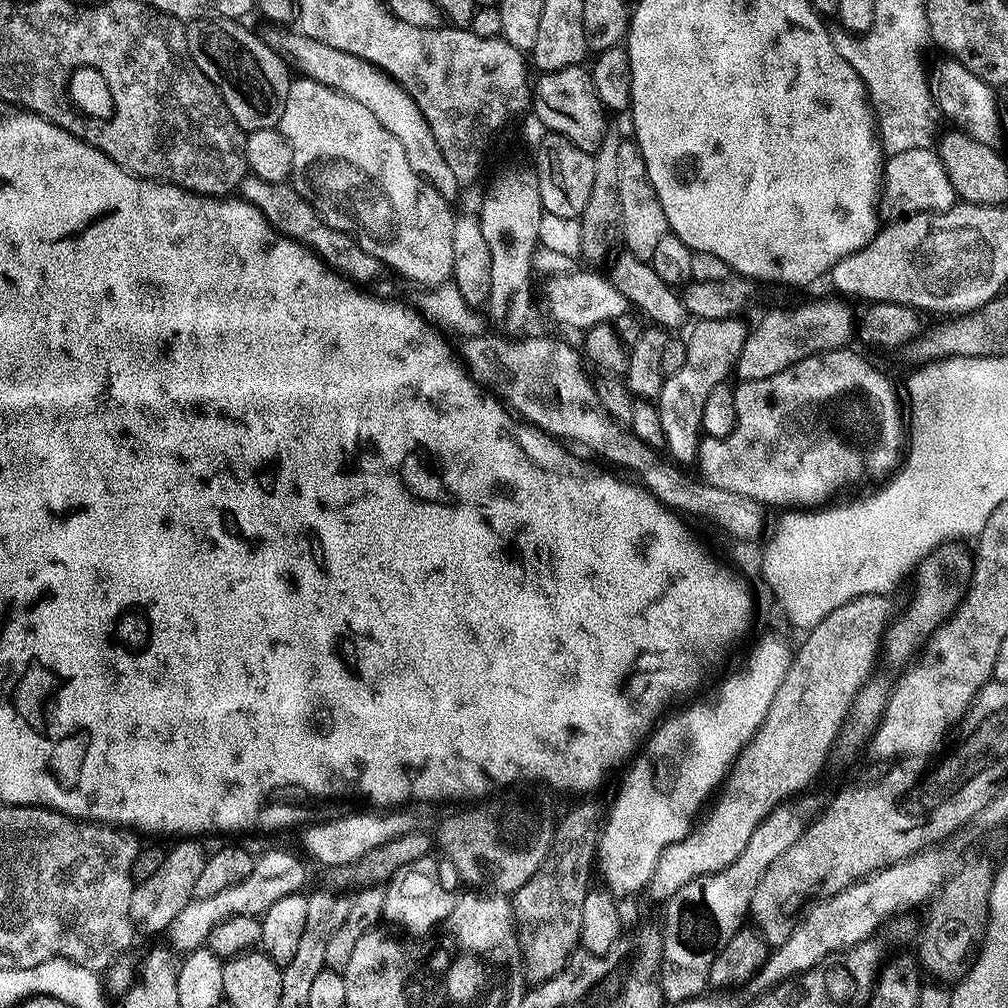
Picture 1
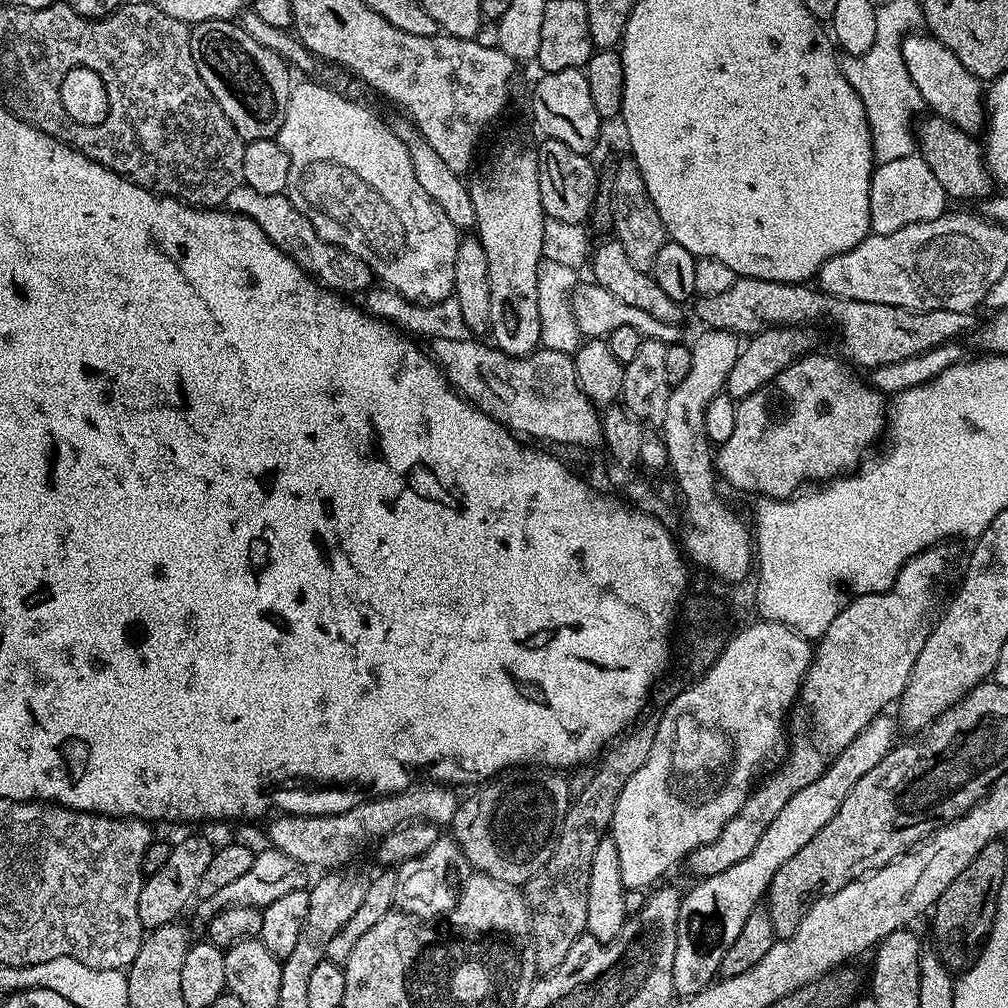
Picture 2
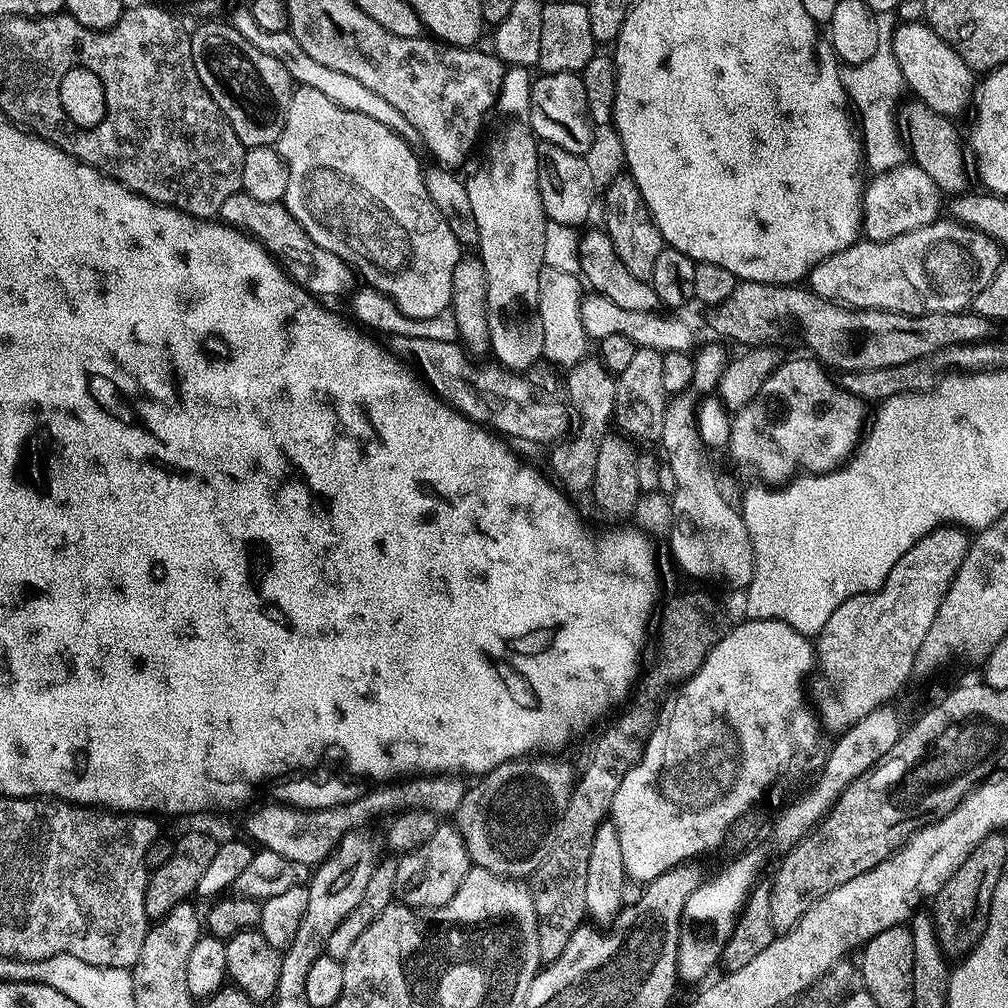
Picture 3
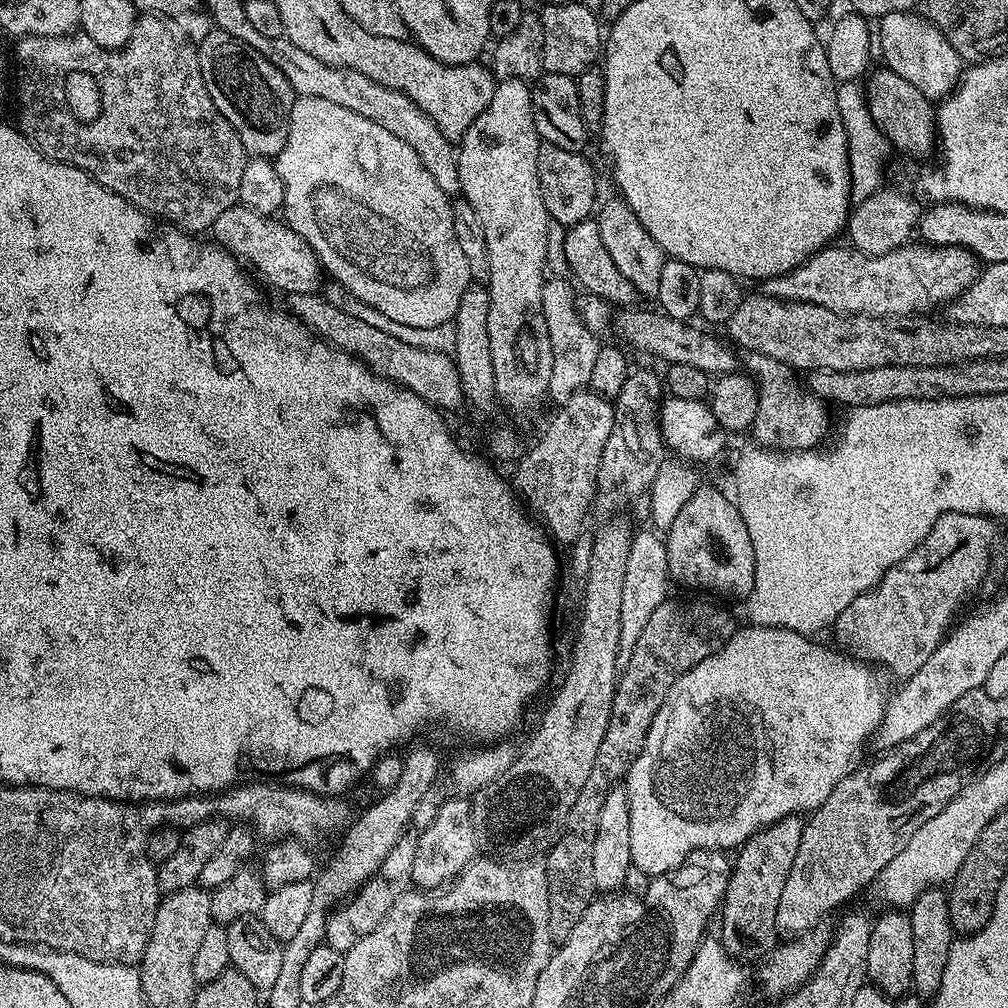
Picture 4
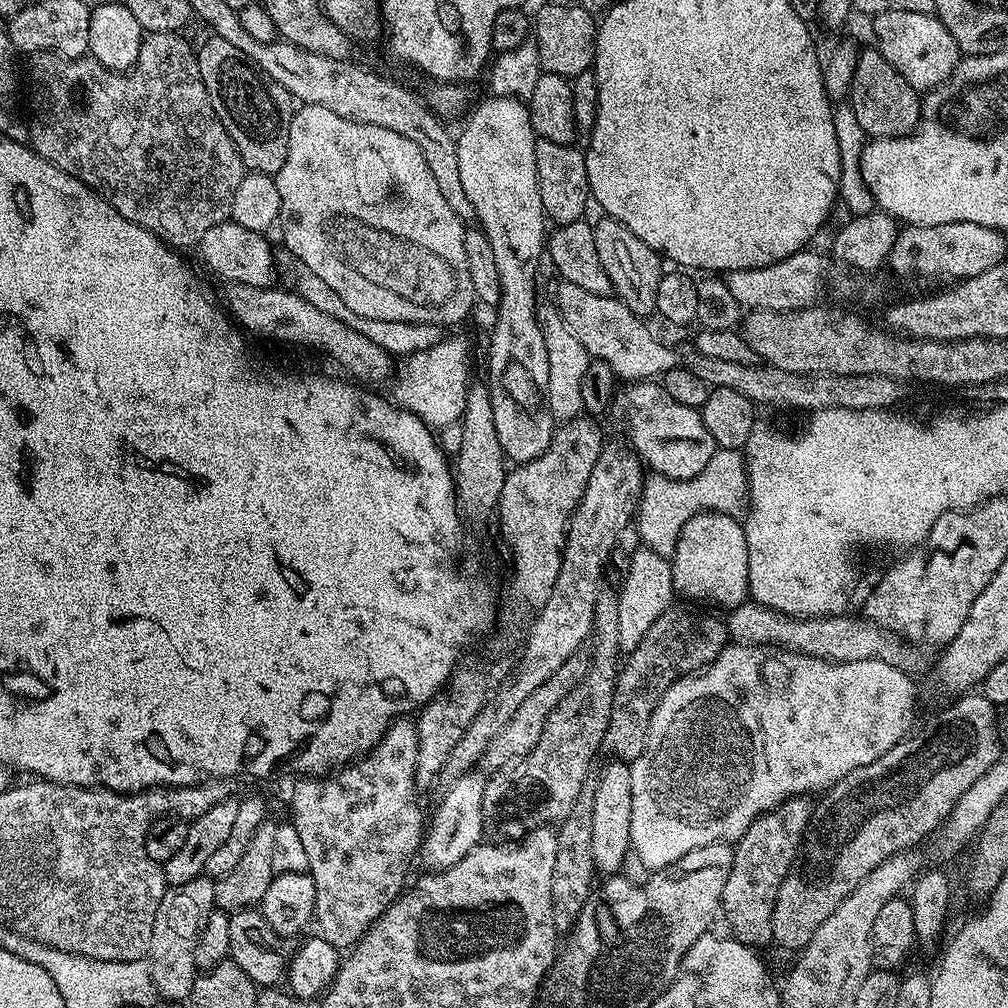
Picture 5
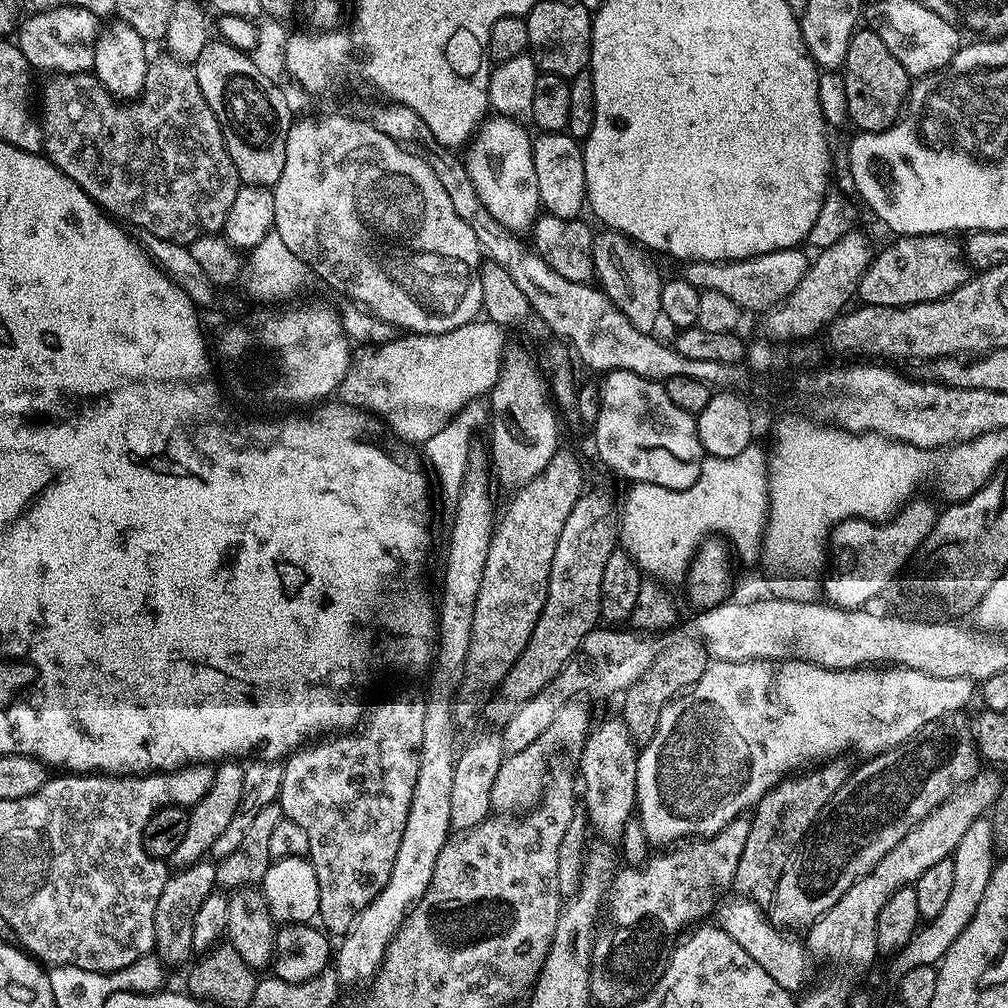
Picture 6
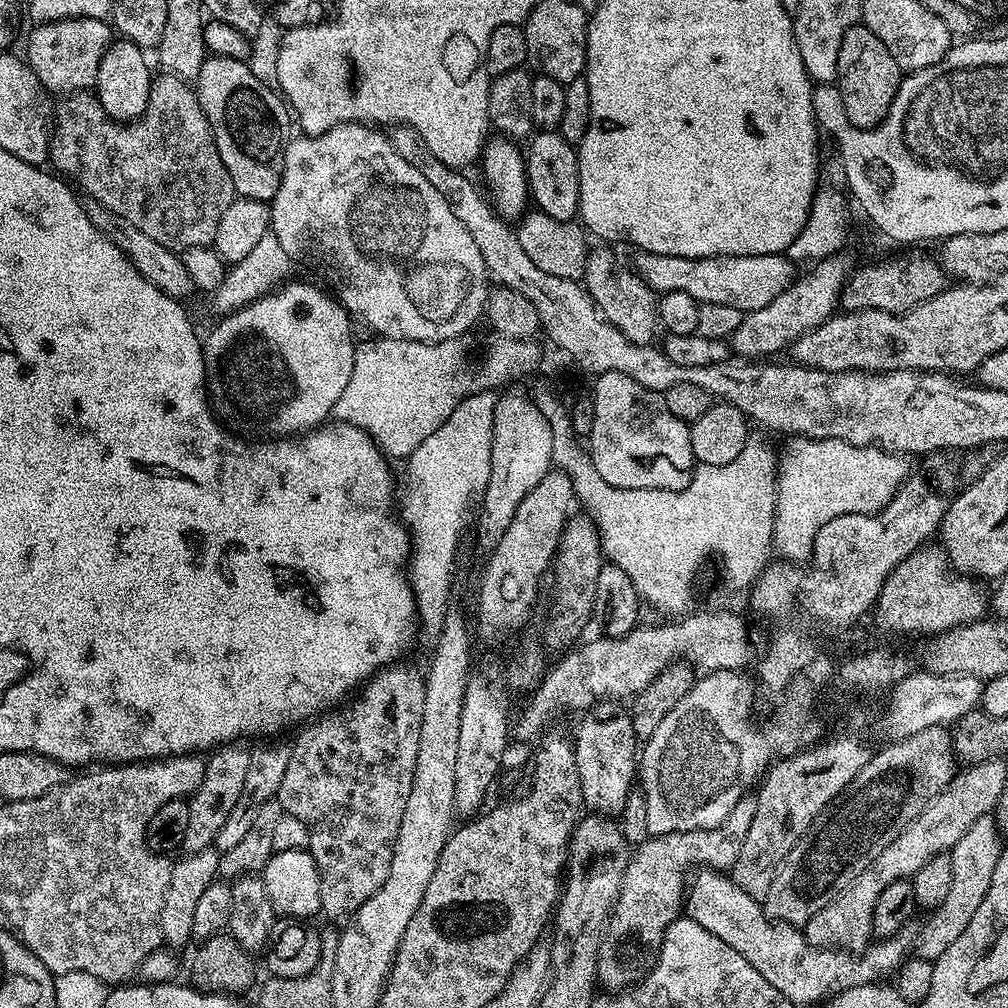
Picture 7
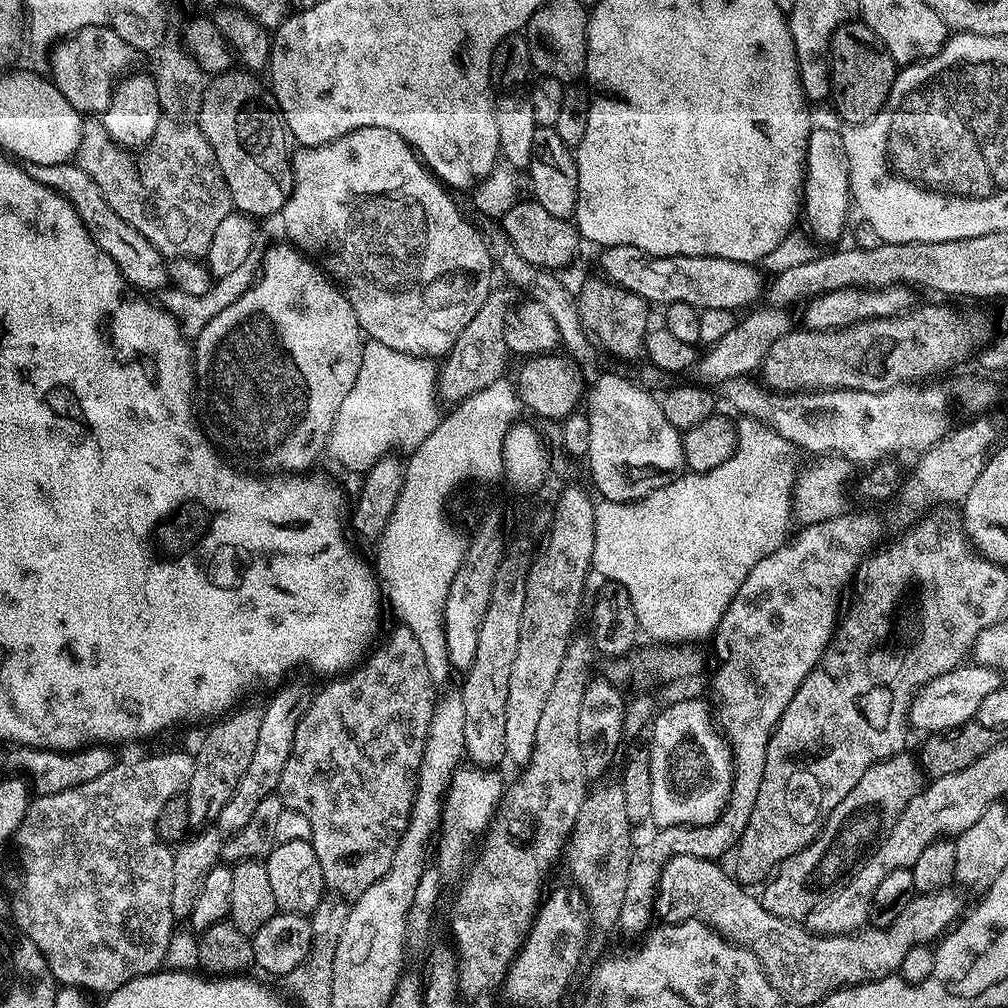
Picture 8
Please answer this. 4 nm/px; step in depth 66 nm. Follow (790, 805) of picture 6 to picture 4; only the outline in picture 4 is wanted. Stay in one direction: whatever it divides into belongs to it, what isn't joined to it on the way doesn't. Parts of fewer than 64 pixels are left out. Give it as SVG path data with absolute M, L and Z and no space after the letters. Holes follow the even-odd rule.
M799 815L782 818L769 828L754 833L735 853L736 860L734 856L722 907L718 912L718 939L735 960L759 961L776 947L778 898L782 898L782 886L786 886L790 866L794 866L794 854L798 854L798 842L802 838L804 825L805 821Z

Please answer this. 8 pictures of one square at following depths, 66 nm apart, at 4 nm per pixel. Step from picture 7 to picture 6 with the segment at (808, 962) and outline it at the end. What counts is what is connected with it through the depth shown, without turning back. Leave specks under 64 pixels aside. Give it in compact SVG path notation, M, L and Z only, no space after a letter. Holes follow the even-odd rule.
M751 902L736 903L740 904L728 904L724 909L719 909L719 927L730 934L730 938L734 938L734 942L738 942L738 946L742 946L742 950L746 950L746 954L750 954L750 958L754 958L754 962L758 962L758 966L762 966L762 970L766 970L766 974L770 974L770 978L778 982L778 986L782 986L787 992L797 993L804 980L805 945L801 941L799 944L796 938L777 928L765 913L764 916L760 913L763 911L757 905Z

